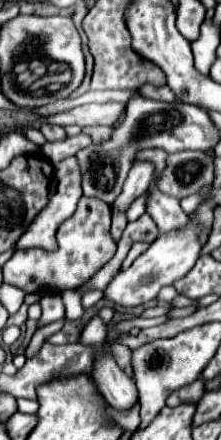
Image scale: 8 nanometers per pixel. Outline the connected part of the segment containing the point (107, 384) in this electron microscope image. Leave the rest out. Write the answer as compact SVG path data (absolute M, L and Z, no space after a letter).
M111 354L97 356L97 364L91 376L95 378L103 398L117 412L127 412L137 404L135 382L115 364Z

